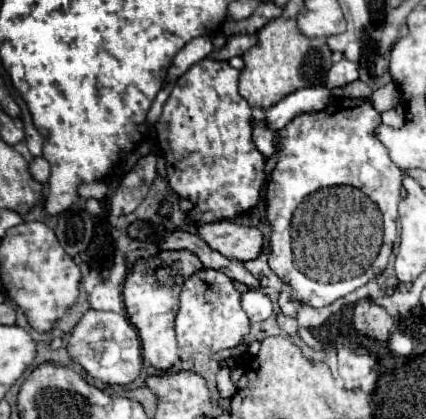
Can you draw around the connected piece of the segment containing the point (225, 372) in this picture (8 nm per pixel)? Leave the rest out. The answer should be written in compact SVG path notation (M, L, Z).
M221 367L219 371L219 383L217 383L217 389L219 389L219 395L223 399L231 399L235 393L237 393L237 387L231 383L229 379L229 373L231 373L233 367Z

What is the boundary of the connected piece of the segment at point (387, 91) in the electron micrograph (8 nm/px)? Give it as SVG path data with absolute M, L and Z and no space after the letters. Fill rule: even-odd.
M387 83L385 87L373 91L371 101L373 101L373 105L375 105L375 109L379 113L389 111L389 109L397 109L399 107L399 99L397 99L397 87L395 87L395 83Z

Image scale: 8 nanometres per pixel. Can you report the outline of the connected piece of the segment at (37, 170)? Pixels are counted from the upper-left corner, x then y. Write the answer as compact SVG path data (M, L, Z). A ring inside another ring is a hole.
M37 157L29 163L29 173L33 175L33 179L37 179L39 183L47 183L49 177L49 163L43 157Z

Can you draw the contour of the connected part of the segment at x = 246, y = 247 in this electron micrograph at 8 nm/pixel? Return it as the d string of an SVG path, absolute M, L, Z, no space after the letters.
M213 221L197 227L197 235L213 249L225 257L237 261L255 259L263 247L263 235L255 227L237 225L233 221Z

